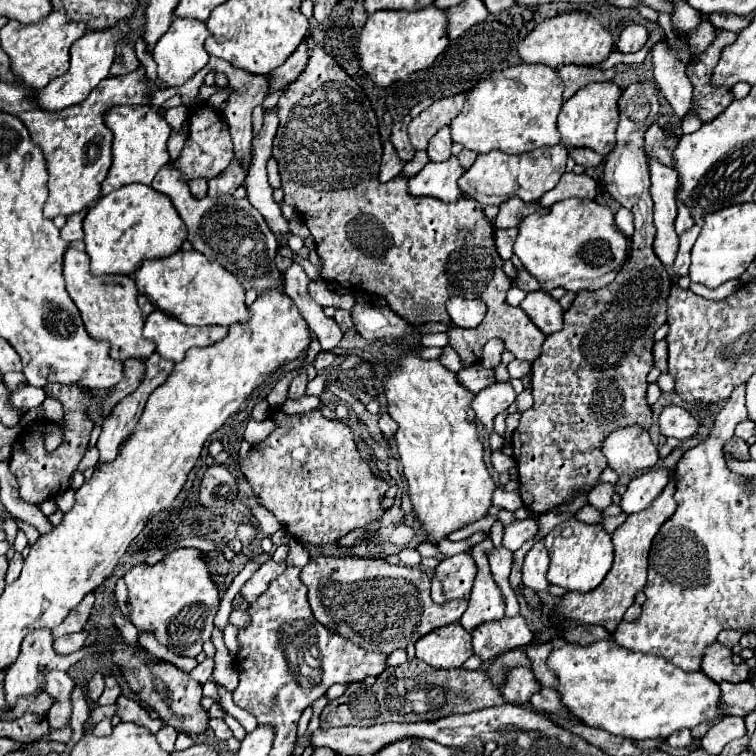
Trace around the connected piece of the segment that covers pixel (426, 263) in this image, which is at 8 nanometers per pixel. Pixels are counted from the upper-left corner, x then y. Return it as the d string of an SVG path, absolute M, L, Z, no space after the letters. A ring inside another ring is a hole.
M310 39L308 63L310 65L306 71L294 83L290 83L288 93L278 101L280 127L274 137L274 157L282 177L284 201L296 209L314 237L316 253L324 263L322 279L338 285L350 283L352 293L366 293L370 297L376 295L386 299L388 307L408 323L420 325L438 321L450 326L446 332L448 343L460 356L463 367L470 367L481 358L484 343L492 337L502 339L506 349L512 351L516 359L526 359L532 363L540 355L546 335L520 307L506 303L506 291L512 287L512 279L502 271L502 259L492 241L492 223L484 217L482 205L470 197L462 197L456 203L444 203L432 197L414 197L408 193L408 177L380 183L378 173L382 141L378 121L366 93L336 63L334 57L314 43L314 39ZM450 295L462 295L466 299L480 297L488 307L482 325L474 329L451 326L444 307Z

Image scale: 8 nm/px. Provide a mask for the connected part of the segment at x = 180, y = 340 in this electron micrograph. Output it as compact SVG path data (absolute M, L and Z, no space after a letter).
M152 311L146 317L144 337L156 343L156 351L170 361L182 361L186 351L192 347L208 347L222 341L228 333L228 327L214 325L214 327L188 327L174 317Z

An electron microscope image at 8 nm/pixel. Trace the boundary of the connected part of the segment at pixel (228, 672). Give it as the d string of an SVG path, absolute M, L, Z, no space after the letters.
M214 627L214 633L212 633L212 643L216 647L216 669L212 673L214 681L218 685L224 685L228 691L234 691L236 685L238 685L238 677L236 677L236 663L232 659L232 655L228 653L226 645L224 645L224 637L222 637L222 631L218 627Z

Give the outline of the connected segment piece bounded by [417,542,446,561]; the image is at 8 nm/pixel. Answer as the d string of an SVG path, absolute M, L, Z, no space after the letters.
M430 542L421 543L417 547L417 550L422 558L433 557L438 559L439 561L442 561L446 558L438 551L437 545L434 545Z

